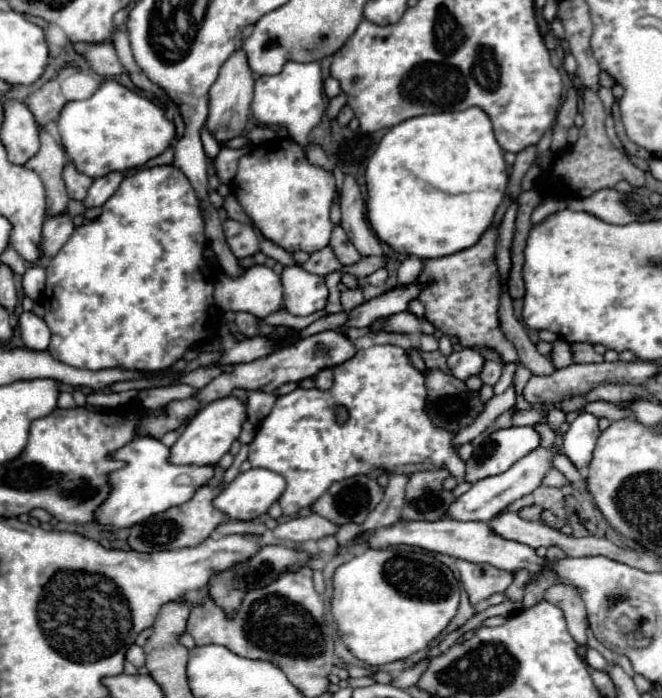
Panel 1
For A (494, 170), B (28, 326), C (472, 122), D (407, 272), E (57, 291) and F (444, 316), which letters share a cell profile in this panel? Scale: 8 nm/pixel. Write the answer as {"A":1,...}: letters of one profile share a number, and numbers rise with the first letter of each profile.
{"A":1,"B":2,"C":1,"D":3,"E":4,"F":5}

